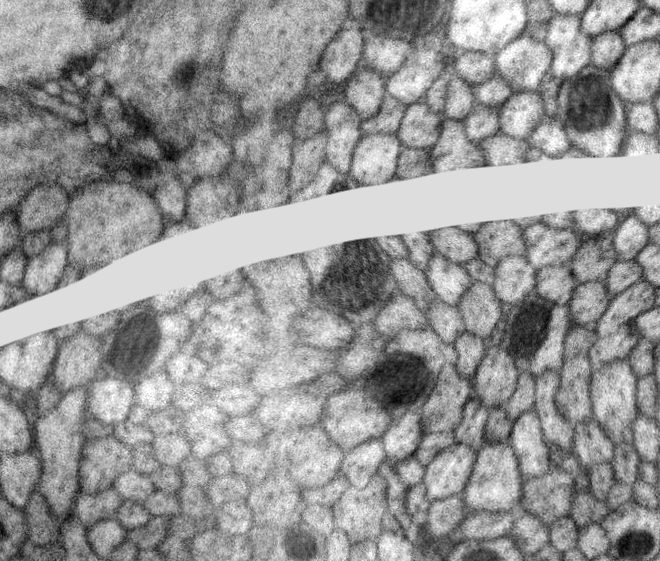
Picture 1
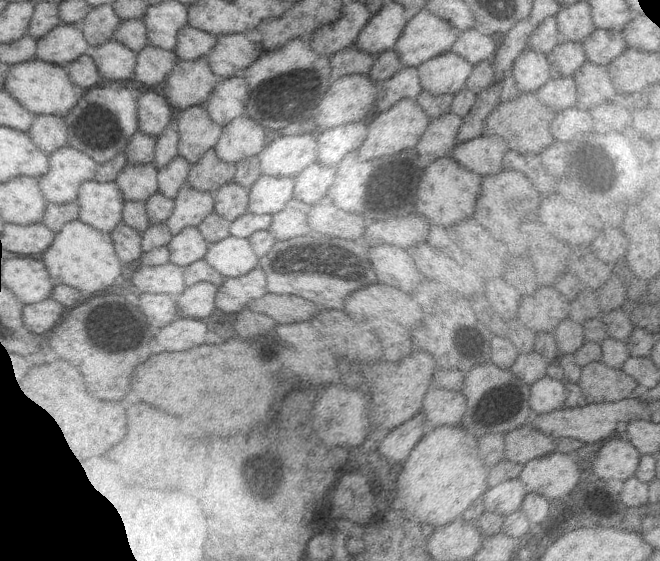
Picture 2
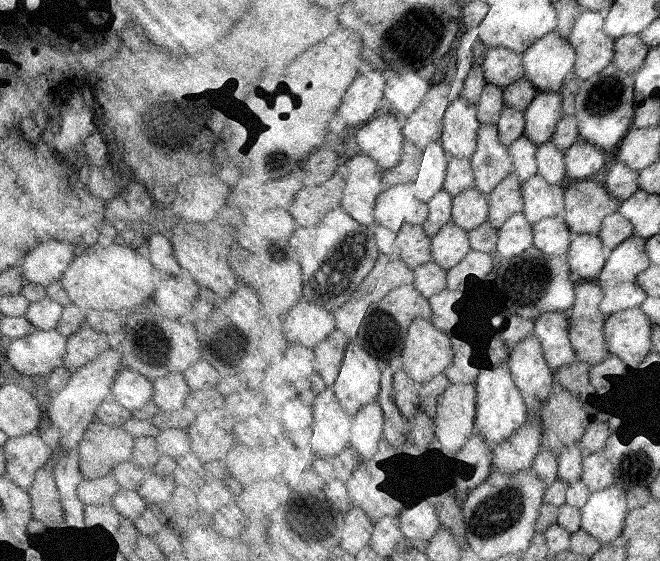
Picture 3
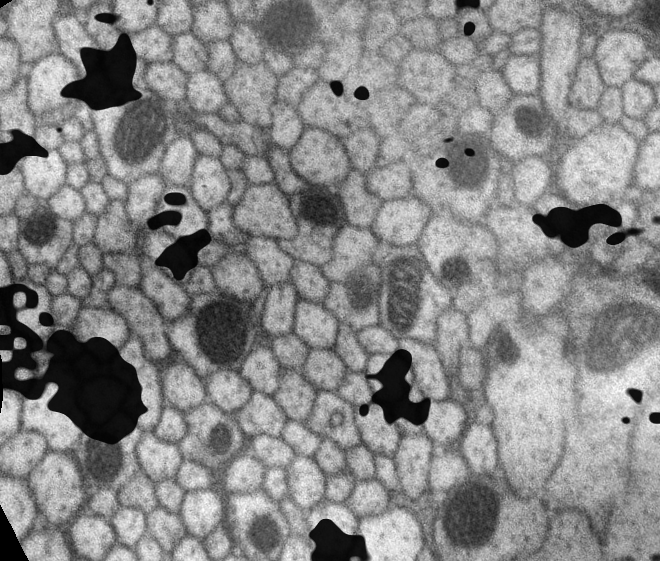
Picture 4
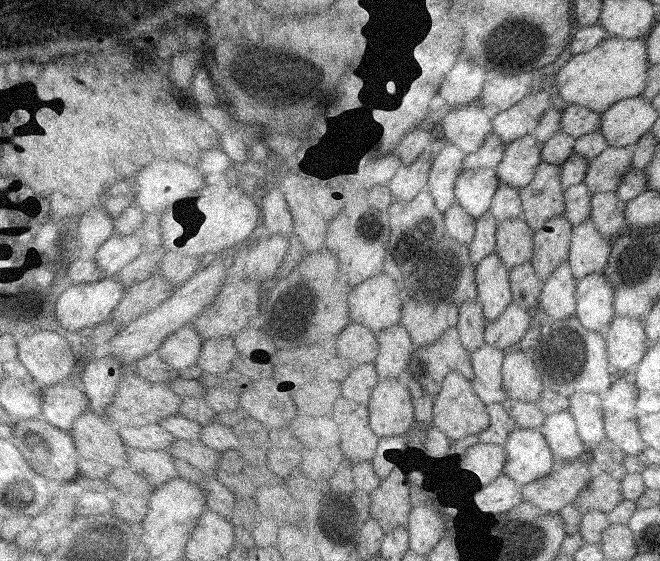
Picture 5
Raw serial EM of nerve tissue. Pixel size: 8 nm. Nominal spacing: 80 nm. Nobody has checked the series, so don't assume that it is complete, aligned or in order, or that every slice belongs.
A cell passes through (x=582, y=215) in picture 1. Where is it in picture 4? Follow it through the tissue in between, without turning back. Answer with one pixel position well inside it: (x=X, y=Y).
(x=243, y=475)

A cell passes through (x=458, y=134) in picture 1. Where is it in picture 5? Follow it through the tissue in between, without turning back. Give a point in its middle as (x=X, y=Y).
(x=544, y=199)

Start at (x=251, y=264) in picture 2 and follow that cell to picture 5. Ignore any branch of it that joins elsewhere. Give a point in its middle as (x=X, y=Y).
(x=476, y=190)

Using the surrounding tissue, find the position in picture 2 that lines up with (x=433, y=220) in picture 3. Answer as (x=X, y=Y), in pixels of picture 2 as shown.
(x=256, y=221)

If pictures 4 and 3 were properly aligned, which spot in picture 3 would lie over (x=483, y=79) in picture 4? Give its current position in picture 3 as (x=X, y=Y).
(x=173, y=406)

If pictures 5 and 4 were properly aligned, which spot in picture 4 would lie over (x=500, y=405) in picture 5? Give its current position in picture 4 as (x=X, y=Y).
(x=234, y=247)

